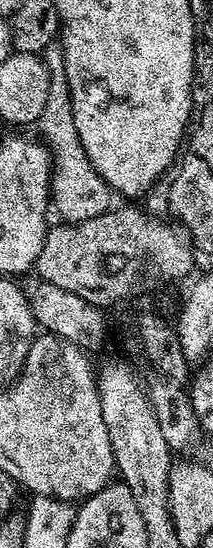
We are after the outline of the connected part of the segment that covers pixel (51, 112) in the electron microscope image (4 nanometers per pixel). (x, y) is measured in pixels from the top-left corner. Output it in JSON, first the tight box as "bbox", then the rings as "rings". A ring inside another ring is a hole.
{"bbox":[37,39,113,222],"rings":[[[55,39],[45,46],[41,54],[45,66],[49,70],[49,94],[45,101],[45,110],[41,110],[41,118],[37,128],[43,131],[42,143],[47,145],[53,161],[51,178],[51,198],[53,208],[59,211],[58,219],[63,222],[78,222],[97,218],[112,207],[113,190],[97,174],[93,162],[85,154],[85,146],[81,146],[81,137],[77,134],[77,122],[73,122],[73,102],[69,94],[69,82],[65,76],[65,54],[62,39]]]}

